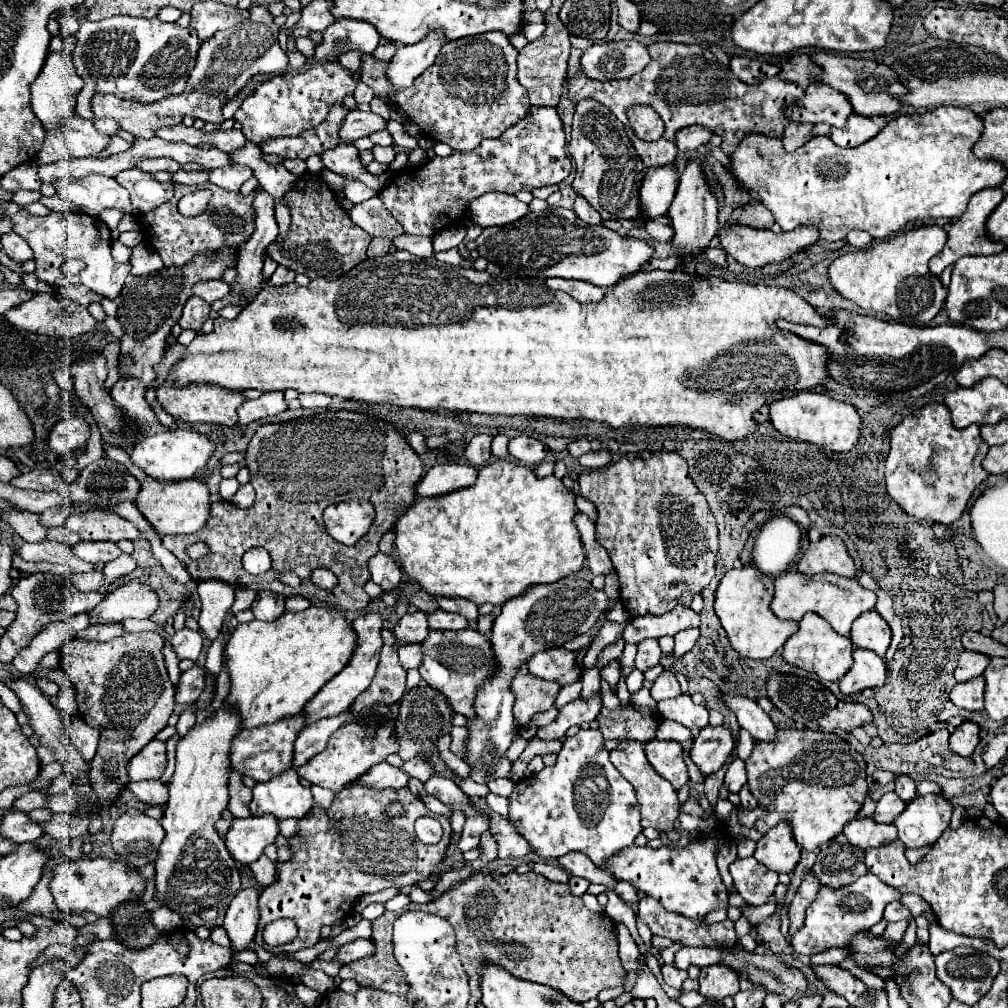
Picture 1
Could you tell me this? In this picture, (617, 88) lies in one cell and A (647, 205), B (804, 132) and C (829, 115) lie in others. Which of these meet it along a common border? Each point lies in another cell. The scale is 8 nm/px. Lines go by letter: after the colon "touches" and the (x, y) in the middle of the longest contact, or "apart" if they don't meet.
A: touches (659, 166)
B: touches (784, 129)
C: touches (792, 106)

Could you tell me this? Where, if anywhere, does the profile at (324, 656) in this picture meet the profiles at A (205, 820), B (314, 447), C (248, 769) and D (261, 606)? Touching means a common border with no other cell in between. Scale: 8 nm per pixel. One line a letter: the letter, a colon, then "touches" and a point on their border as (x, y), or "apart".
A: touches (235, 712)
B: touches (329, 606)
C: touches (270, 723)
D: touches (269, 621)

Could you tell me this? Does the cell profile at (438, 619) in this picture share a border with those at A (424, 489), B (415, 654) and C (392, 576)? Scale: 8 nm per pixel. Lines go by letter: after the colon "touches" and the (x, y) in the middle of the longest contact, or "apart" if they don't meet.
A: apart
B: apart
C: apart

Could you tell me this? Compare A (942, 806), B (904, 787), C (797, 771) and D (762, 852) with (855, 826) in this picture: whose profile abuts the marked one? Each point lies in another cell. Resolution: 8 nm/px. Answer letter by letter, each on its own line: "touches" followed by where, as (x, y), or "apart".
A: touches (896, 829)
B: apart
C: touches (846, 822)
D: apart

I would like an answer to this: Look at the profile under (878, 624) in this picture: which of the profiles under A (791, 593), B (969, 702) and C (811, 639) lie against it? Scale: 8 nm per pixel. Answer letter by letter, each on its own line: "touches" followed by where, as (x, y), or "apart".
A: touches (858, 617)
B: apart
C: touches (852, 642)

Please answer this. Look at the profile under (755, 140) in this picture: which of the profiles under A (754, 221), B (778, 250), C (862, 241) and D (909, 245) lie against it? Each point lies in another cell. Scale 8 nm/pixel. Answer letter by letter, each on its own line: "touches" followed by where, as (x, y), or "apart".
A: touches (767, 209)
B: touches (803, 225)
C: touches (860, 229)
D: touches (898, 234)

